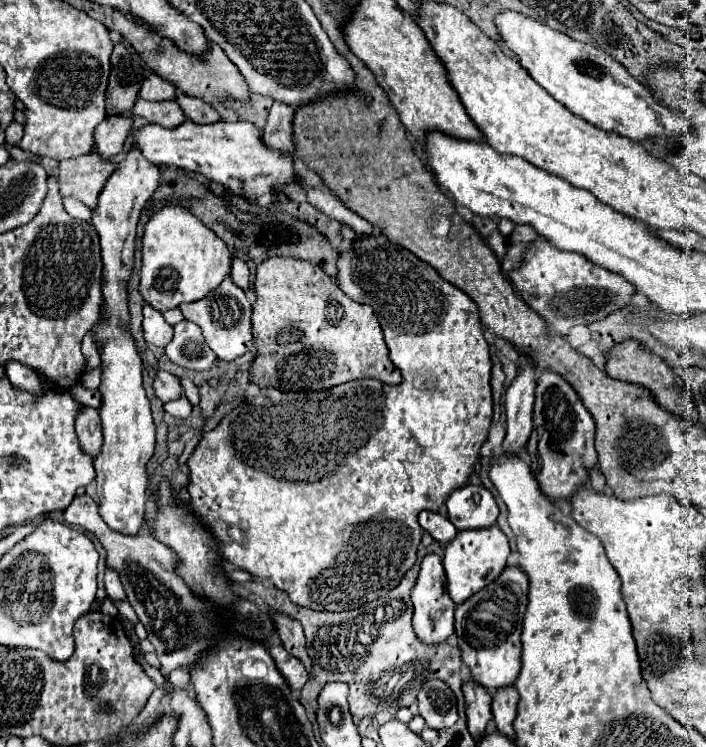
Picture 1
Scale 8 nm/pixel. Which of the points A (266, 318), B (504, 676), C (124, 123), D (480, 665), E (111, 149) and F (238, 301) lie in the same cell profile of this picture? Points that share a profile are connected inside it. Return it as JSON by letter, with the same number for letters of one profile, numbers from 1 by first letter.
{"A":1,"B":2,"C":3,"D":2,"E":3,"F":4}

